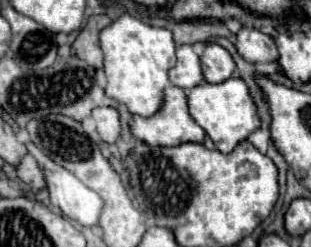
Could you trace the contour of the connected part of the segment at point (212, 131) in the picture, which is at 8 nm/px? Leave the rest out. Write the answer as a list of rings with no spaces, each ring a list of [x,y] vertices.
[[[228,78],[226,82],[220,82],[220,84],[206,82],[188,90],[188,106],[196,124],[200,124],[206,130],[216,150],[224,154],[232,152],[238,142],[244,142],[260,126],[258,108],[242,78]]]

